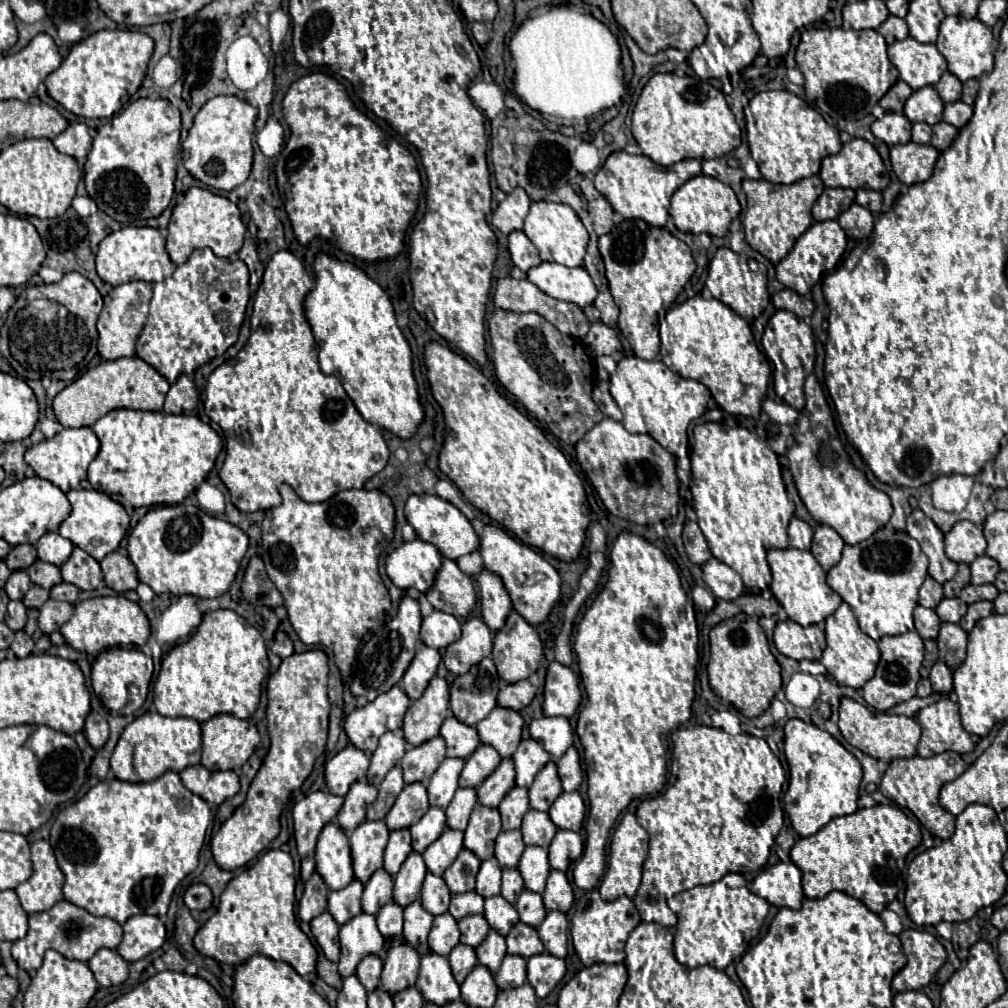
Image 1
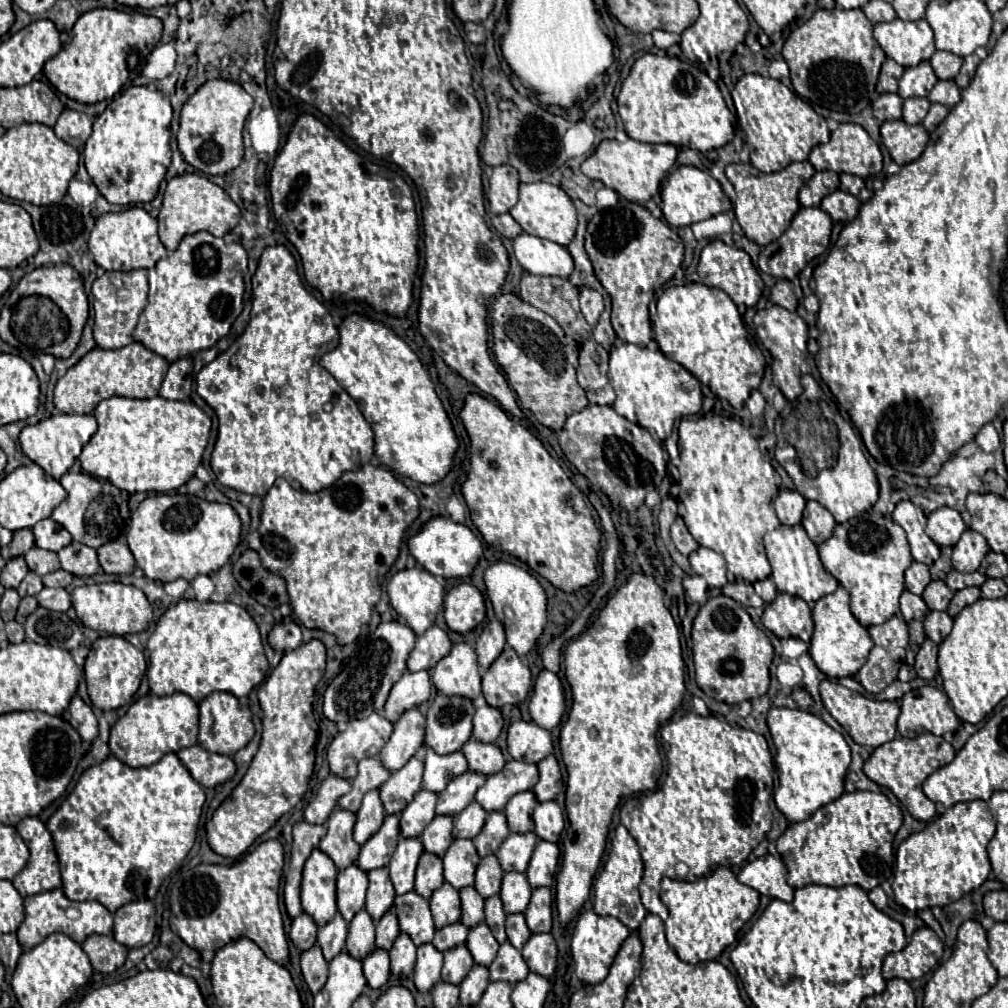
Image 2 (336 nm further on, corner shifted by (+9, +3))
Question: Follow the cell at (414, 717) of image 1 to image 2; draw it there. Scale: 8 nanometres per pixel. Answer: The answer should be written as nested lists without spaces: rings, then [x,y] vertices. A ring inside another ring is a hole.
[[[419,709],[405,711],[401,719],[395,723],[391,739],[381,749],[379,761],[389,771],[401,769],[423,745],[423,737],[425,737],[425,717],[419,713]]]

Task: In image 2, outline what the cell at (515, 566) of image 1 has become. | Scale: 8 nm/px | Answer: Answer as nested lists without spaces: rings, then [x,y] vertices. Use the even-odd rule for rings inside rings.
[[[497,561],[485,571],[485,585],[487,585],[487,595],[493,603],[497,619],[503,623],[507,645],[519,653],[519,657],[525,657],[529,649],[535,645],[539,635],[543,633],[545,627],[545,609],[547,609],[547,595],[539,581],[523,567],[507,563],[507,561]]]

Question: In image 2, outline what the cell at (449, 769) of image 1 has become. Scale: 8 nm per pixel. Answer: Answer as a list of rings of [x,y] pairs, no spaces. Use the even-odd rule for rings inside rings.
[[[421,789],[415,795],[413,803],[409,803],[399,815],[401,837],[421,837],[423,829],[435,817],[435,803],[437,803],[437,795]]]

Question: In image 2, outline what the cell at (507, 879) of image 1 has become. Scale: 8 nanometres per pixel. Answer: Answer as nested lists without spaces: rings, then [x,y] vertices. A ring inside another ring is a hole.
[[[499,895],[489,897],[485,901],[485,923],[489,925],[491,933],[495,935],[495,939],[499,943],[507,941],[507,935],[505,935],[505,911],[503,911]]]

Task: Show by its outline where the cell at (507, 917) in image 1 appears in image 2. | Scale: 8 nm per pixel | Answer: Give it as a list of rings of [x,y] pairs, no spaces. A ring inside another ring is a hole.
[[[479,923],[477,927],[469,929],[467,949],[469,949],[475,965],[489,967],[491,961],[495,959],[495,953],[497,953],[497,949],[499,949],[499,943],[495,941],[493,933],[489,931],[489,927],[487,927],[485,923]]]

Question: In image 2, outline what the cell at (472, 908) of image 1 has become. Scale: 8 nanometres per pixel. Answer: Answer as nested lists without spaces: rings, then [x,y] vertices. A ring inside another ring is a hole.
[[[453,923],[453,925],[447,925],[439,931],[435,931],[435,939],[433,939],[433,945],[445,953],[449,949],[455,949],[457,945],[465,943],[467,939],[467,927],[463,927],[463,923]]]

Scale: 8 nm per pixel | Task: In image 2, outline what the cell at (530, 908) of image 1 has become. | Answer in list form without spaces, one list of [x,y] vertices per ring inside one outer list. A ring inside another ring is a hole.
[[[515,913],[515,915],[507,915],[507,923],[505,923],[505,929],[507,929],[507,939],[511,941],[511,945],[515,945],[515,949],[521,951],[521,947],[527,943],[527,939],[531,937],[531,931],[525,923],[525,917],[521,913]]]

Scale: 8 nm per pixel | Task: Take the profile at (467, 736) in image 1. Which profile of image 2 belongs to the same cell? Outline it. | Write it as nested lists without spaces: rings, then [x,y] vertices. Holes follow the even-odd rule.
[[[433,749],[425,755],[425,773],[423,773],[423,789],[441,793],[447,787],[451,777],[459,777],[459,773],[467,771],[467,759],[461,751],[449,755],[437,755]]]

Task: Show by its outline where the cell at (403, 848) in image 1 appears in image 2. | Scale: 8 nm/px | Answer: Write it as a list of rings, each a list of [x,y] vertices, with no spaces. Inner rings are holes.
[[[387,867],[373,869],[369,873],[369,889],[367,889],[367,913],[373,921],[379,921],[389,907],[393,905],[395,899],[395,889],[389,881],[389,871]]]

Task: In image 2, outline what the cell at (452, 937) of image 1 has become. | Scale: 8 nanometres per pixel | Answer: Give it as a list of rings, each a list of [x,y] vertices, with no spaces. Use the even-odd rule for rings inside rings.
[[[425,943],[417,949],[413,983],[419,993],[427,993],[433,989],[435,981],[439,981],[441,977],[441,967],[443,967],[443,953],[437,951],[431,943]]]

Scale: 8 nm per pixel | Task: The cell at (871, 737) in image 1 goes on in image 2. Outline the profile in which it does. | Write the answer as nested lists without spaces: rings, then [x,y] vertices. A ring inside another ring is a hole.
[[[831,679],[821,681],[819,691],[821,691],[821,699],[823,699],[825,709],[851,735],[851,739],[855,743],[879,747],[879,745],[893,741],[897,737],[897,717],[899,717],[897,701],[875,701],[875,699],[869,699],[857,691],[851,691]]]

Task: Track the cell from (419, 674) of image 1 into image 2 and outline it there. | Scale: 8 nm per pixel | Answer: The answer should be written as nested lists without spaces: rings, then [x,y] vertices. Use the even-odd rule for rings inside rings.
[[[407,671],[393,685],[389,693],[389,699],[383,711],[385,719],[389,719],[391,723],[397,723],[407,709],[415,709],[421,703],[425,703],[429,699],[429,691],[431,691],[431,679],[427,671],[417,671],[417,673]]]

